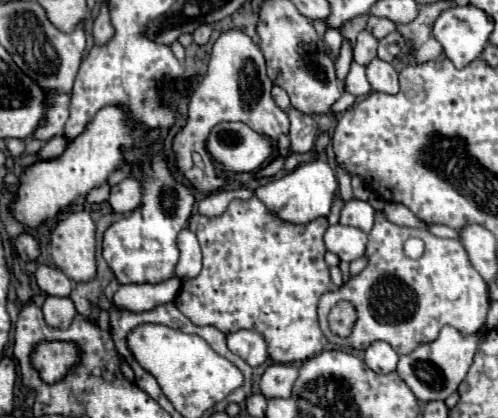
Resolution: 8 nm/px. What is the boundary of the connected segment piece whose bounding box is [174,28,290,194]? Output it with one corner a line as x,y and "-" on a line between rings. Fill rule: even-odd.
238,28
222,32
220,38
214,42
208,70
190,100
186,126
174,138
178,168
192,182
194,188
208,194
224,184
224,180
218,176
216,164
206,150
208,134
218,122
246,122
252,130
270,136
272,140
276,140
280,134
288,134
288,114
276,106
270,90
272,82
266,74
266,60
258,44
254,44
254,40

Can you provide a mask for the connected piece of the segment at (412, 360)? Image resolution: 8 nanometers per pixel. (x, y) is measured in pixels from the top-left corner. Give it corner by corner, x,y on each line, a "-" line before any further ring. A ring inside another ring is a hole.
444,326
436,340
420,344
410,354
402,354
396,372
408,384
408,388
414,392
418,400
422,402
446,400
452,392
458,390
458,384
464,380
472,364
474,352
478,348
478,342
480,342
480,334
462,334
452,326

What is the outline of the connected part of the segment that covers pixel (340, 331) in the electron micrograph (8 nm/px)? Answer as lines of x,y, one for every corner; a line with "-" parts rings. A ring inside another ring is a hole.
340,300
330,310
330,330
336,336
350,336
352,324
356,324
356,308
350,302

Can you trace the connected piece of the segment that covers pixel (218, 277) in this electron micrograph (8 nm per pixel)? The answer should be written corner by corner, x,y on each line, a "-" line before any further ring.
250,198
232,200
226,212
216,218
196,214
190,218
188,228
196,234
204,260
202,272
192,280
184,280
180,296
174,300
184,316
198,326
214,326
224,334
238,332
242,328
256,330
268,344
268,356
282,364
304,362
324,350
326,338
316,320
316,304
324,292
336,290
336,284
330,280
330,268
324,262
326,246
322,236
328,228
326,218
316,218
308,224
280,222
274,216
268,216
268,210
258,198

